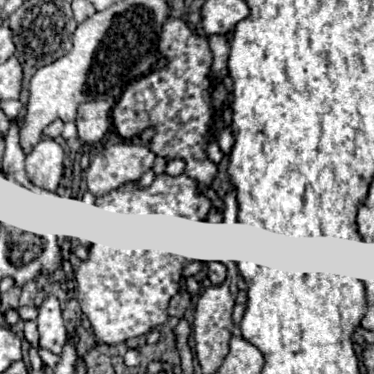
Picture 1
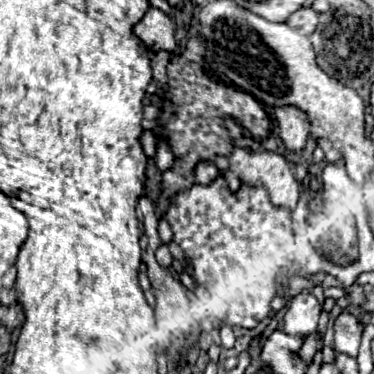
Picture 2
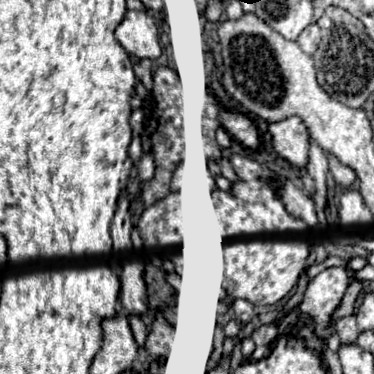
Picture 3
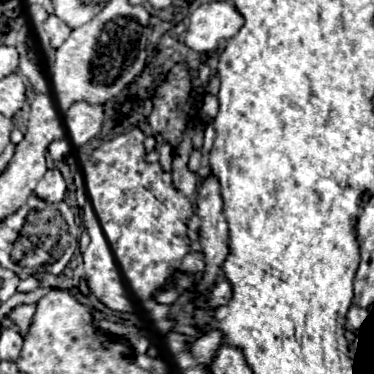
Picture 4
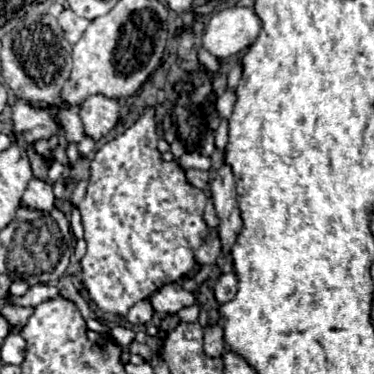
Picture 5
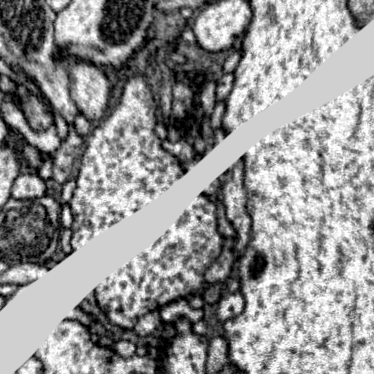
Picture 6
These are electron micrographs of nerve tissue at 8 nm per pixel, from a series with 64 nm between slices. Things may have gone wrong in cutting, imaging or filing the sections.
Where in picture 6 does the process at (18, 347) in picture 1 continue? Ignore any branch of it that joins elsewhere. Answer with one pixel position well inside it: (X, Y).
(32, 372)

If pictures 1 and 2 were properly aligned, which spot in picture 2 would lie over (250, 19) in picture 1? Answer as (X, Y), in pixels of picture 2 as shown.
(132, 36)

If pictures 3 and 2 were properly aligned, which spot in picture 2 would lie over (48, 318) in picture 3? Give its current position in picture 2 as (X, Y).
(75, 337)

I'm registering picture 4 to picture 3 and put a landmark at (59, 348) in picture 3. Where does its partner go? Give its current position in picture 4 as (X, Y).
(286, 366)

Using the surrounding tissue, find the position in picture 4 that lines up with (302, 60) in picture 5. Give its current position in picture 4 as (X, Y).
(289, 55)

